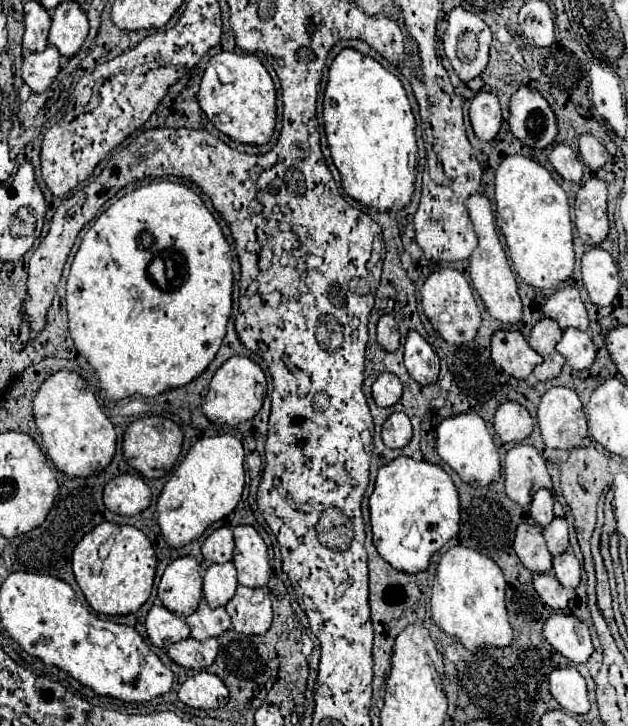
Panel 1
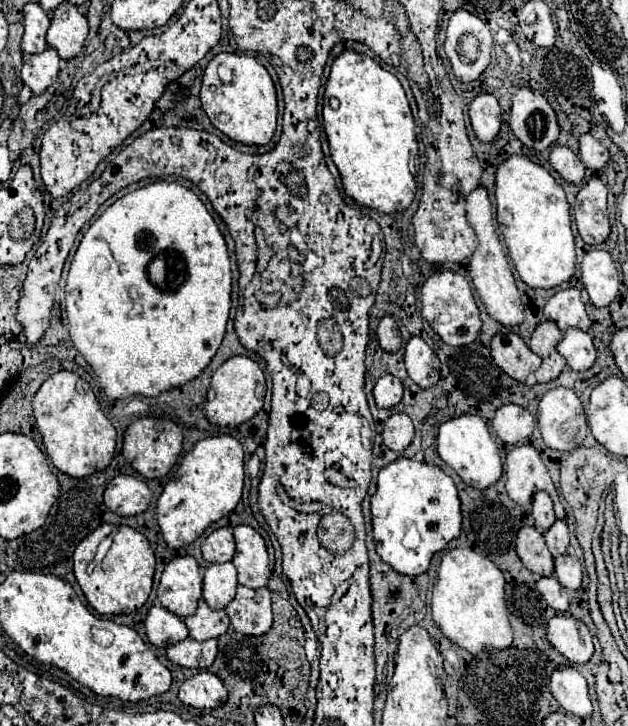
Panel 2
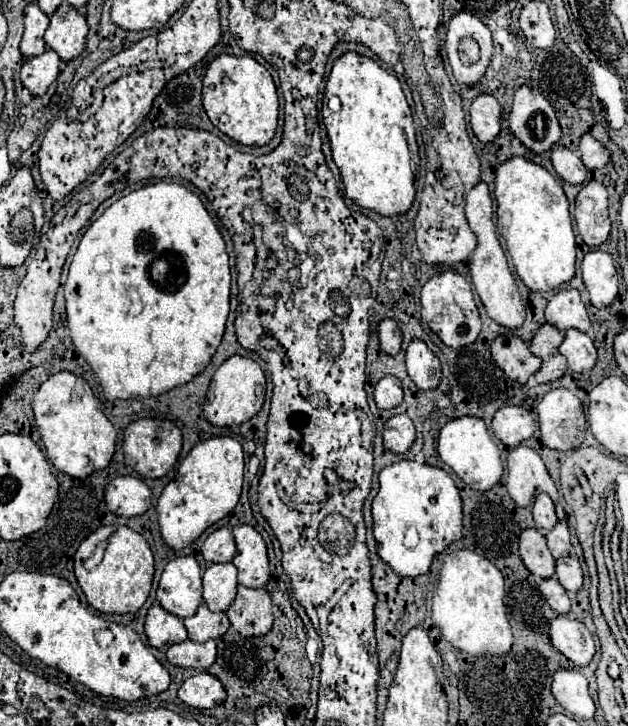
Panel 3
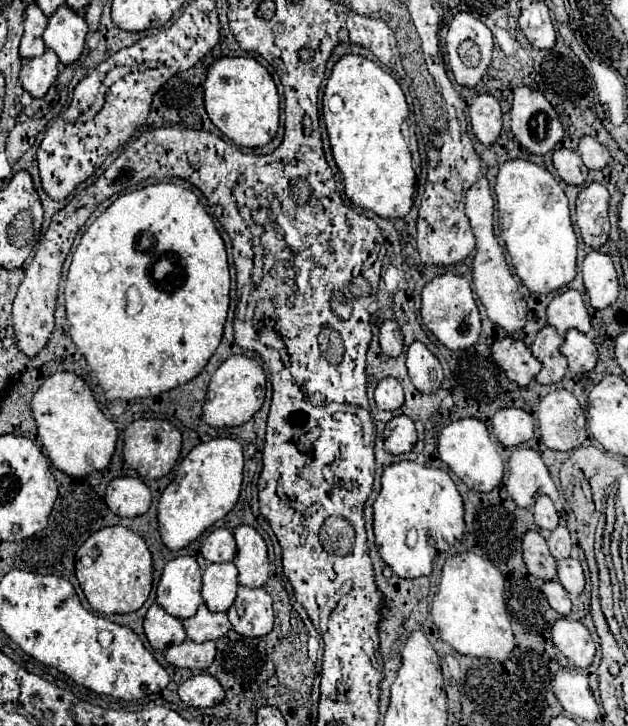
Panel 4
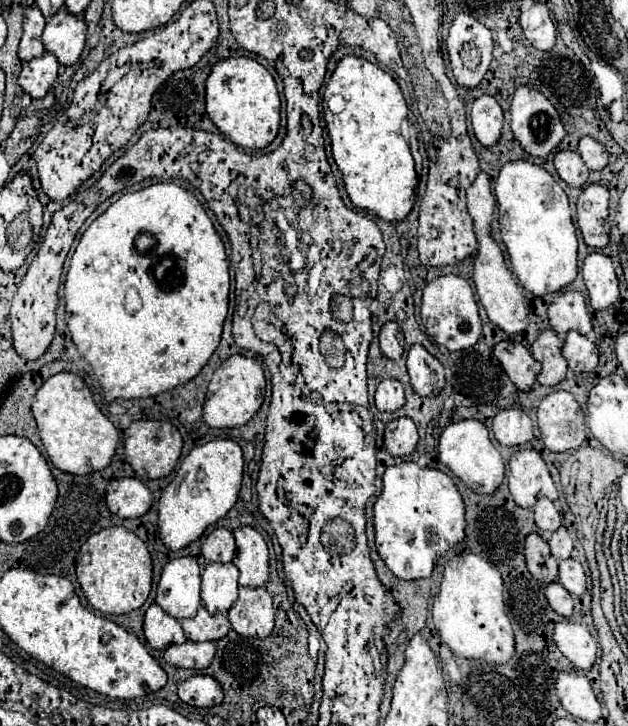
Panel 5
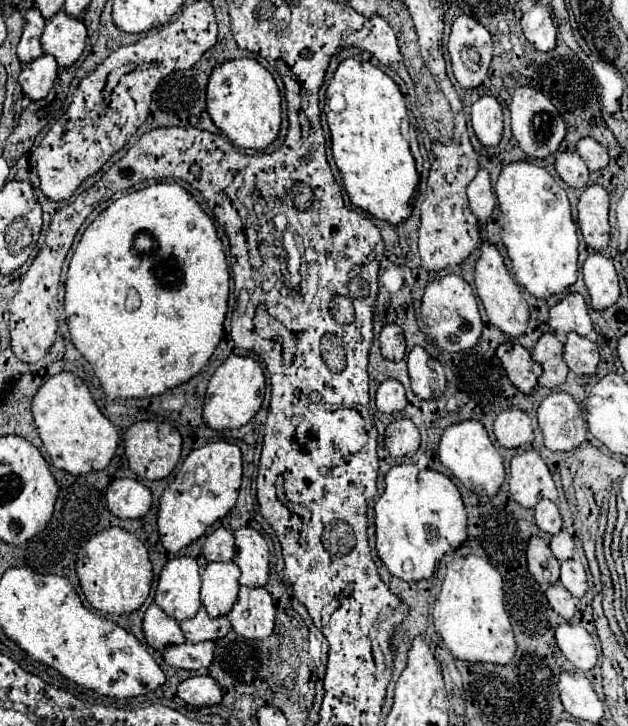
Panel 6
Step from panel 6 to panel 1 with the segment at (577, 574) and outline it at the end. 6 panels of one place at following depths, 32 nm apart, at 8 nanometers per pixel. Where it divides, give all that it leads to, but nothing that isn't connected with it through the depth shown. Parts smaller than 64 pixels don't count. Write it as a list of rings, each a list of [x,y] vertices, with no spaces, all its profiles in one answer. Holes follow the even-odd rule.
[[[570,550],[552,558],[552,570],[562,586],[566,586],[566,588],[578,586],[582,568],[580,568],[580,560]]]

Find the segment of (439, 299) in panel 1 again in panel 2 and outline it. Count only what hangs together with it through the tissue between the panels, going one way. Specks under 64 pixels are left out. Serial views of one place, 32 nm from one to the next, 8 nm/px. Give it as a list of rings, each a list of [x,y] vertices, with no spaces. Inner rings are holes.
[[[442,270],[432,274],[422,290],[420,290],[420,300],[422,300],[422,316],[430,322],[434,332],[450,346],[466,346],[470,344],[480,330],[480,310],[476,306],[476,300],[472,296],[472,288],[468,280],[454,272],[454,270]]]

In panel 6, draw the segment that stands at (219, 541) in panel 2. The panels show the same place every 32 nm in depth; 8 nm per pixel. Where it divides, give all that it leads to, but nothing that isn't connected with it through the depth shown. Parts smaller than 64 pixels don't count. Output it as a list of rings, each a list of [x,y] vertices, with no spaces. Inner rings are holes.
[[[226,528],[214,530],[202,544],[202,554],[208,562],[230,562],[234,558],[234,552],[234,534]]]

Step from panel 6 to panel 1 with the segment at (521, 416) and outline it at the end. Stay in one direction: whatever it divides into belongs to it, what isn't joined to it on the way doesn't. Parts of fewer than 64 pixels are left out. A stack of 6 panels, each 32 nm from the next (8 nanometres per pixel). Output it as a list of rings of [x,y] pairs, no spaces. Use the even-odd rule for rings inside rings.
[[[502,402],[494,414],[494,430],[502,442],[522,442],[530,436],[534,420],[530,412],[518,402]]]

